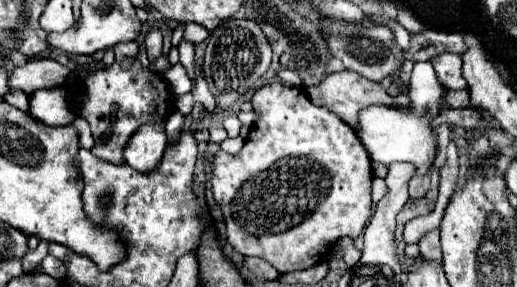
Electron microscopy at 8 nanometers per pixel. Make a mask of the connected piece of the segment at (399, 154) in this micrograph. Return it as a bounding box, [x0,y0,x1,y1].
[358,63,442,171]

